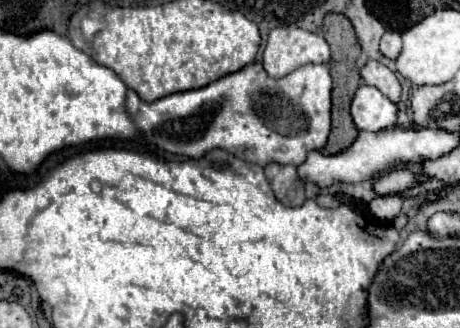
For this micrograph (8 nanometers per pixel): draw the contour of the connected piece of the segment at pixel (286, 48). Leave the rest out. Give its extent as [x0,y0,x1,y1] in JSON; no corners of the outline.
[263,26,329,78]

